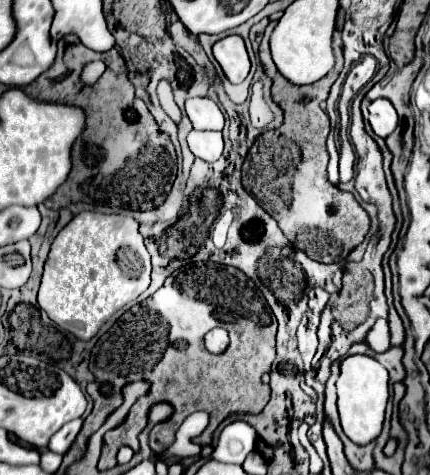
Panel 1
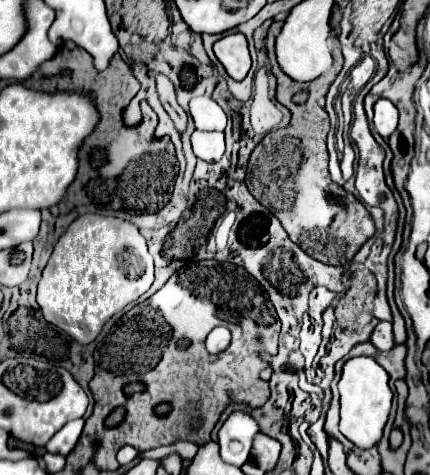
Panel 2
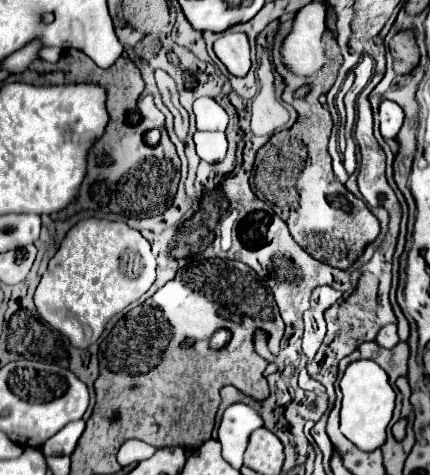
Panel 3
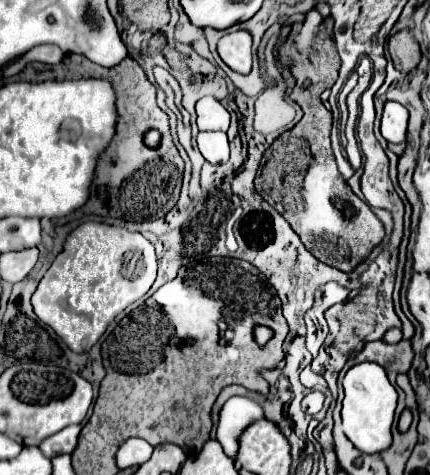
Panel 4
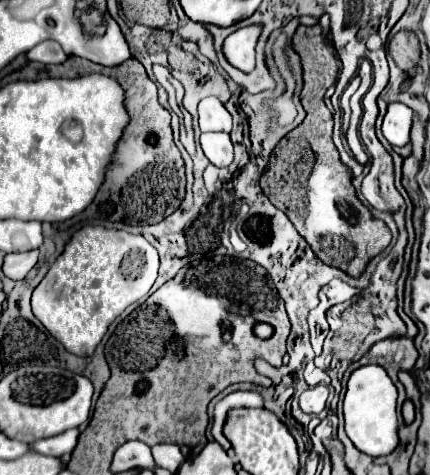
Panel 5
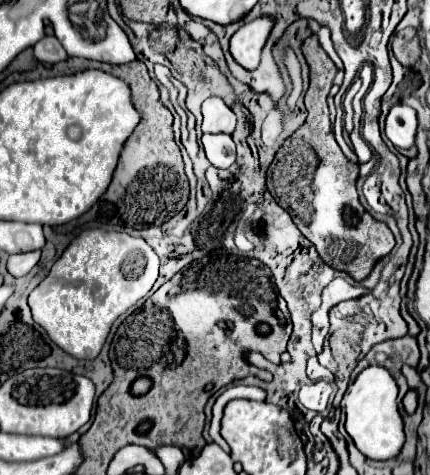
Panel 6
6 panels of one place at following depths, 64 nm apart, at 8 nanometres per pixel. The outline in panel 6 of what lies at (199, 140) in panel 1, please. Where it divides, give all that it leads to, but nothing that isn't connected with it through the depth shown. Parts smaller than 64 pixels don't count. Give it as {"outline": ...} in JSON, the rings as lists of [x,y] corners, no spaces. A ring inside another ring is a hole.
{"outline":[[[202,134],[206,158],[216,168],[230,168],[236,162],[236,144],[230,134]]]}

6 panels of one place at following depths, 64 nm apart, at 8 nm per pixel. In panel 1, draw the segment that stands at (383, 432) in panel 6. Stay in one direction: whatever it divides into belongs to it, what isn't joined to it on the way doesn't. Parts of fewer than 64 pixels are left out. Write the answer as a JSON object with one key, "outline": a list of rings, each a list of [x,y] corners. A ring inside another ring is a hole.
{"outline":[[[346,356],[340,364],[338,388],[338,412],[346,436],[354,444],[368,444],[376,440],[382,430],[384,410],[388,404],[388,370],[370,356]]]}

